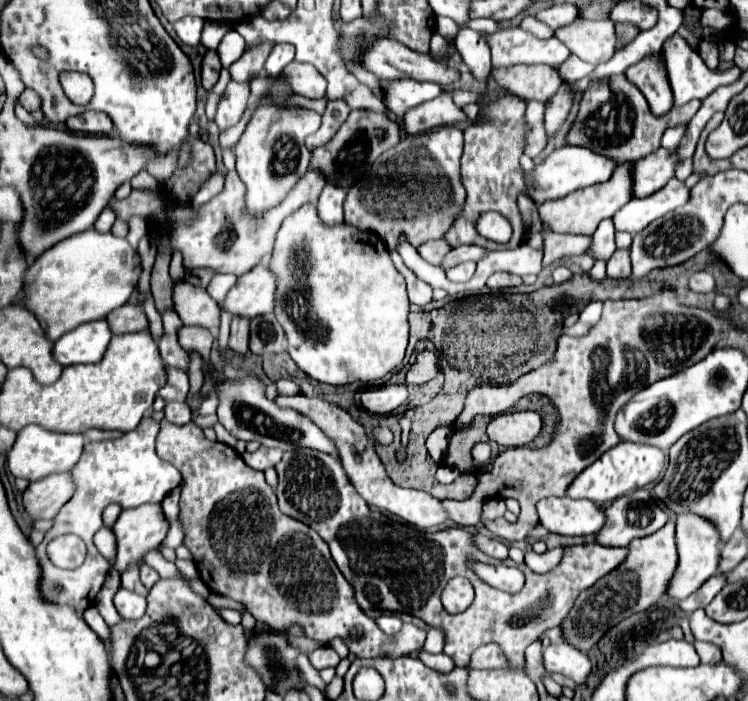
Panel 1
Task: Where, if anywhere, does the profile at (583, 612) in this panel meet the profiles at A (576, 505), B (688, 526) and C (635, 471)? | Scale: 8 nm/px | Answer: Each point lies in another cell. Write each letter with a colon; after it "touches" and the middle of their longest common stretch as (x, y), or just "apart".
A: apart
B: touches (677, 556)
C: apart

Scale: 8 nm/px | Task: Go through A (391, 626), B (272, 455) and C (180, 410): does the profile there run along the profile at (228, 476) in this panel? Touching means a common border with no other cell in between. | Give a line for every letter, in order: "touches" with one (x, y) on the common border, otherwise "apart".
A: touches (383, 630)
B: touches (251, 466)
C: touches (175, 423)

